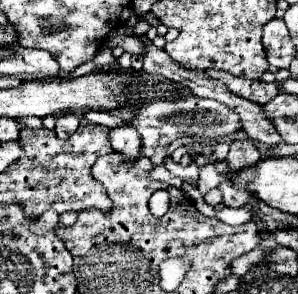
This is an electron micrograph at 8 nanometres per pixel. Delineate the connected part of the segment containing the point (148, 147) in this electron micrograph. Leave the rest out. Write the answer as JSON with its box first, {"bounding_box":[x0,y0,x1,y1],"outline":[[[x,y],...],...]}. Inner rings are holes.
{"bounding_box":[132,95,242,165],"outline":[[[196,95],[176,99],[176,101],[152,101],[144,105],[132,119],[132,127],[138,129],[142,139],[142,155],[148,157],[154,165],[165,163],[166,149],[172,141],[180,137],[202,137],[208,141],[214,141],[218,137],[234,135],[242,129],[240,117],[224,103],[214,99],[200,99]]]}

